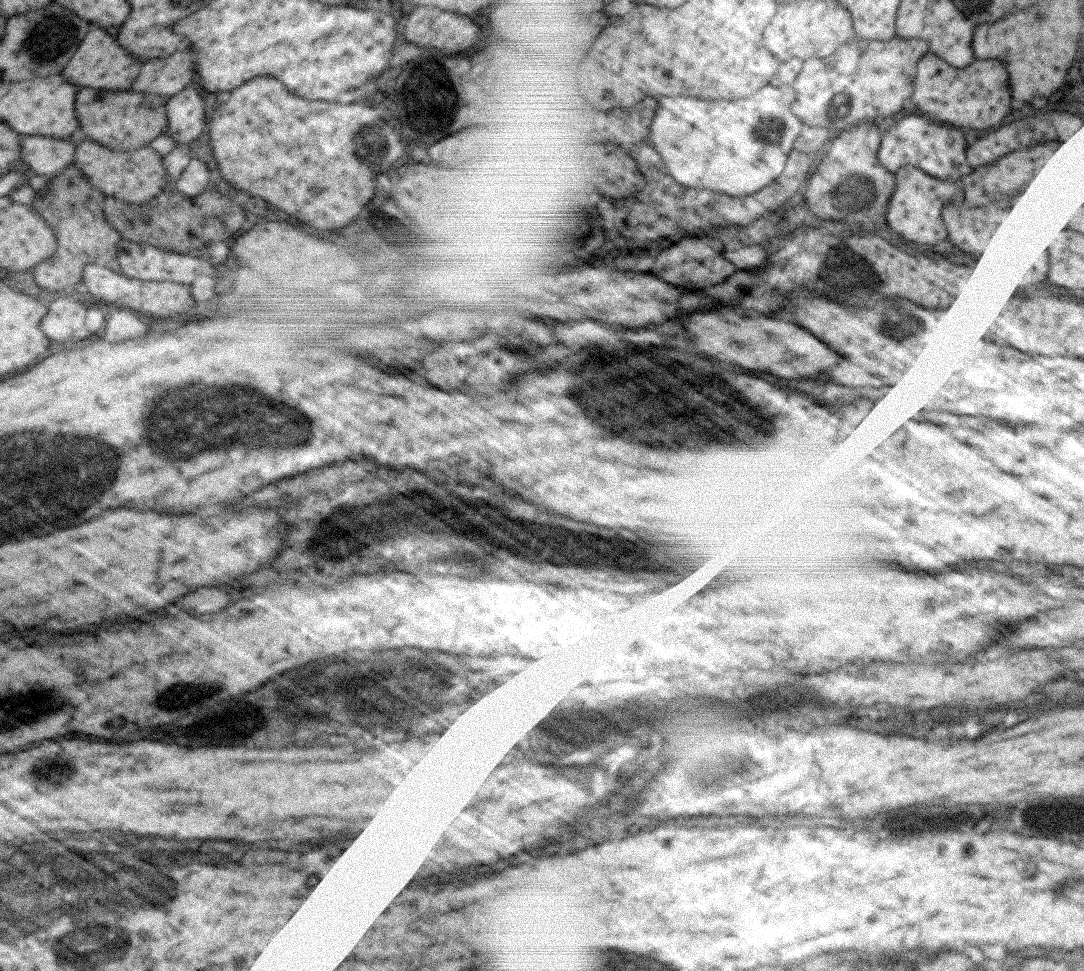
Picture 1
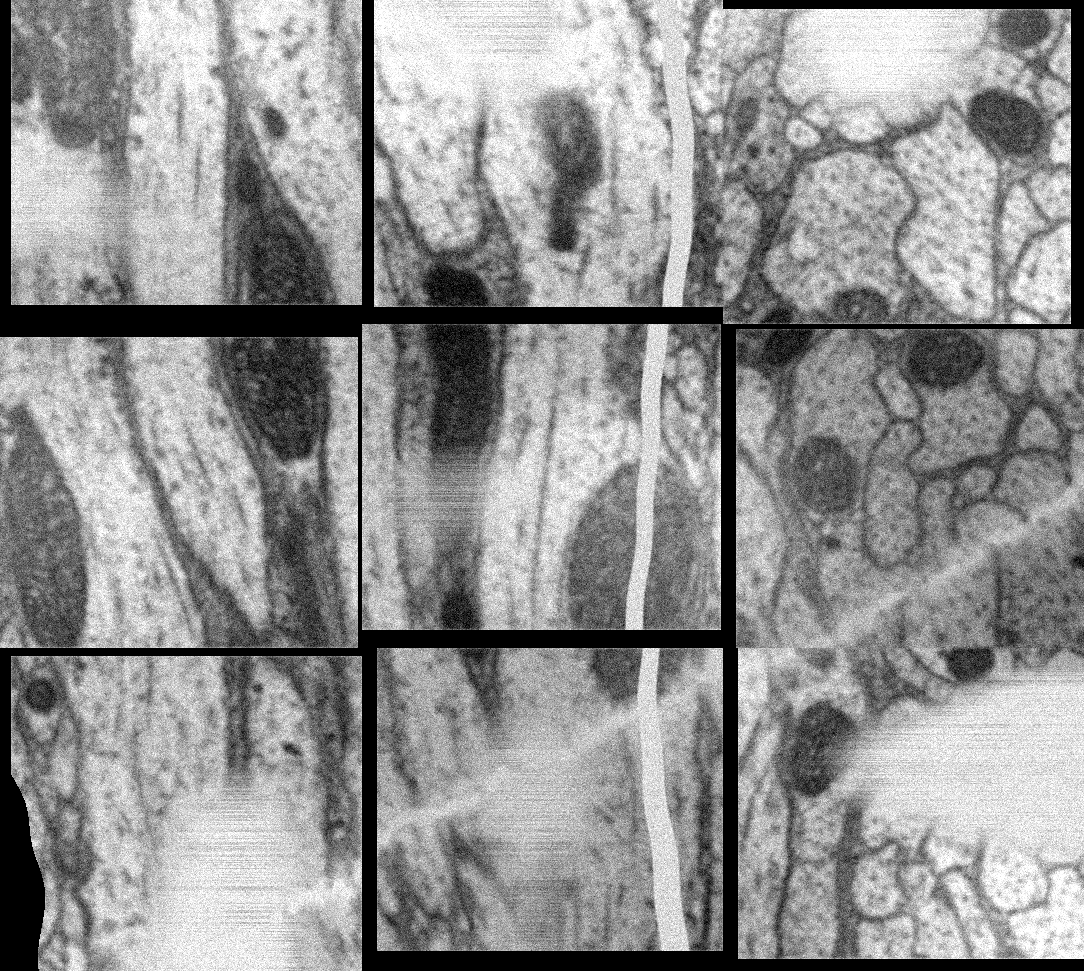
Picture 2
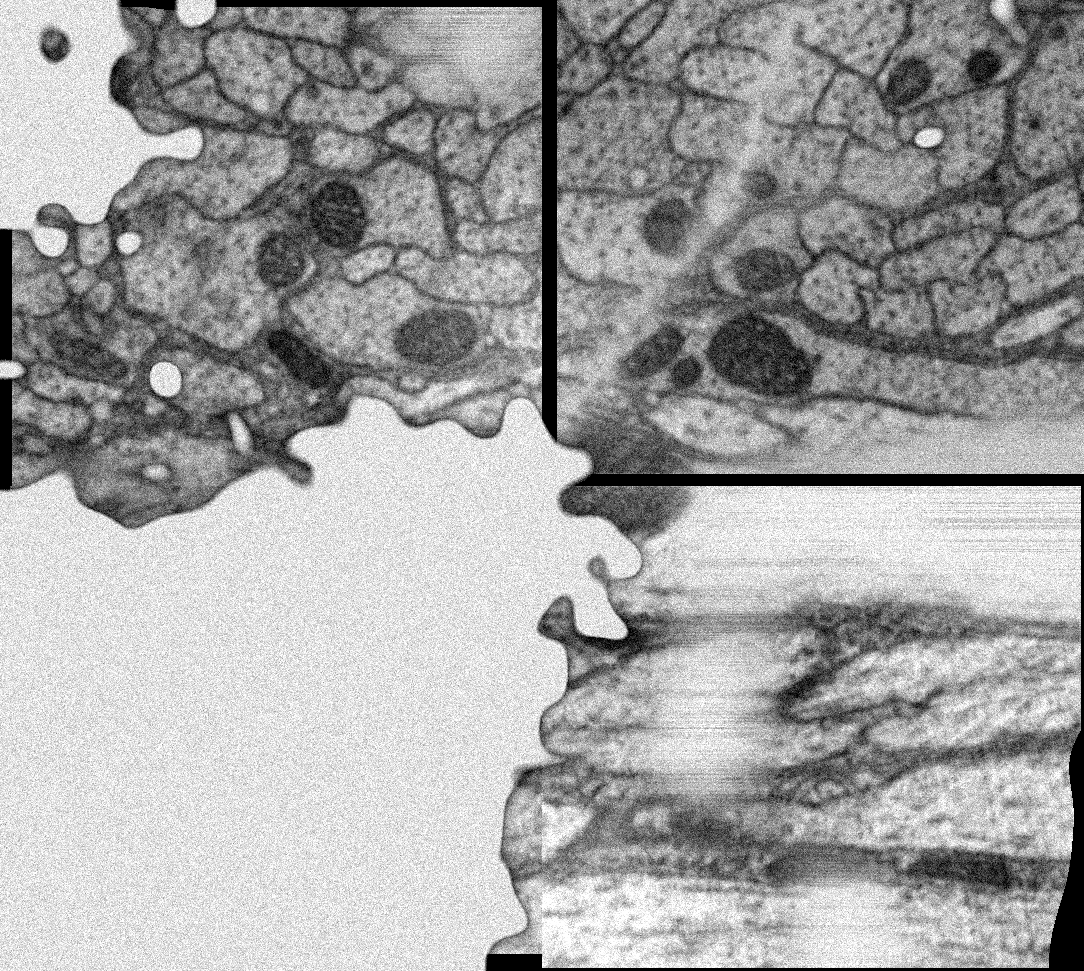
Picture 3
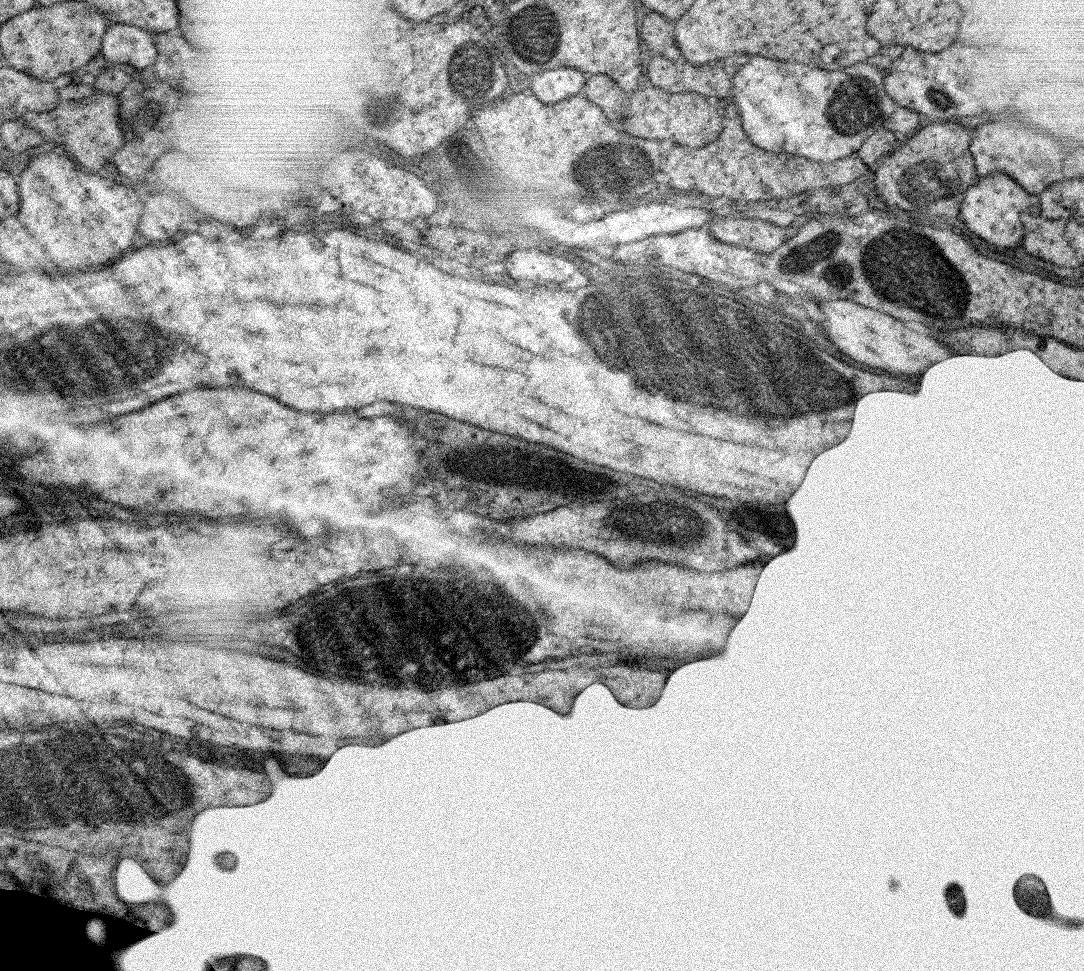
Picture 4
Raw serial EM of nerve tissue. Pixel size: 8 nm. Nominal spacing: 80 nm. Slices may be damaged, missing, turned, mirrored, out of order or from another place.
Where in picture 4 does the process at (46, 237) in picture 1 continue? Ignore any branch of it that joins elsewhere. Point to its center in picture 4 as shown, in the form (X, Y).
(90, 129)

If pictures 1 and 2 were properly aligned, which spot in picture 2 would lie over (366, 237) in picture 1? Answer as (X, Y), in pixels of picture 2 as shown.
(759, 316)

